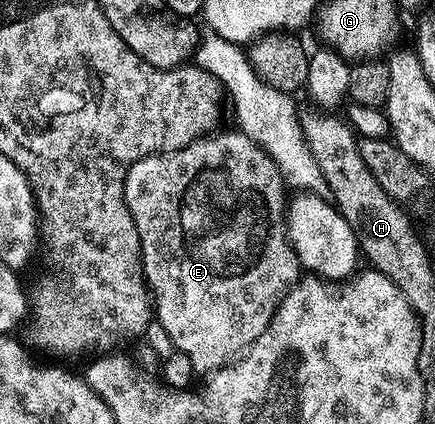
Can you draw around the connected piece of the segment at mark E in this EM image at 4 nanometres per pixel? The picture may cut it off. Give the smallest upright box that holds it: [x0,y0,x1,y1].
[123,131,289,375]

